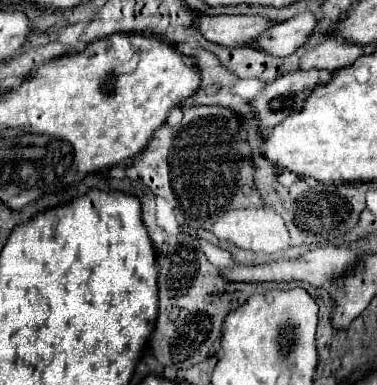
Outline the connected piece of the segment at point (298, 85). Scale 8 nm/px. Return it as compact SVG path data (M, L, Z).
M309 69L309 71L291 71L275 77L265 89L251 99L251 107L259 119L259 129L269 131L291 113L303 109L303 103L311 89L319 83L331 79L331 71L325 69Z

